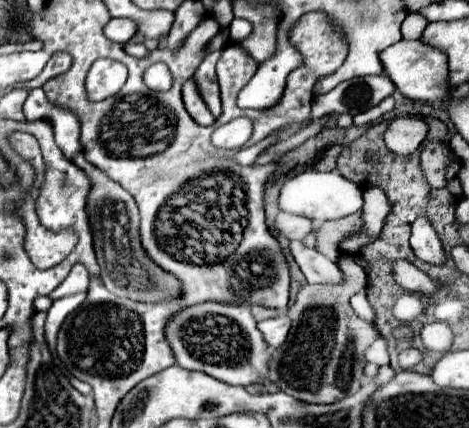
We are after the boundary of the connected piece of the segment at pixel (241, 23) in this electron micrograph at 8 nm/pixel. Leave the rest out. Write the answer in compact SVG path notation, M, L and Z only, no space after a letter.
M234 18L229 25L230 39L233 42L240 42L245 39L252 31L251 24L239 18Z

